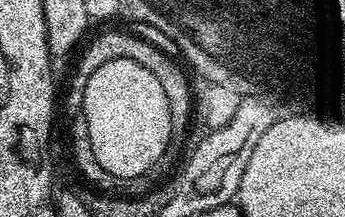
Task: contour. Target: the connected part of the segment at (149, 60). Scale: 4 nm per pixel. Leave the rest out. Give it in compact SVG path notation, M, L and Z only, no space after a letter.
M112 28L109 32L104 32L101 36L90 40L87 41L88 49L84 53L82 53L83 51L79 53L80 61L76 64L76 73L72 76L72 85L69 86L68 93L65 96L63 93L62 112L68 115L68 124L72 127L72 156L76 159L77 170L89 180L88 184L93 189L99 190L101 193L112 194L117 191L118 181L115 176L102 170L102 166L98 166L98 162L94 158L94 150L90 146L90 130L86 126L84 117L84 91L86 82L90 82L90 74L94 74L94 70L98 70L98 66L102 66L106 62L114 62L114 58L130 58L134 62L138 62L140 66L146 66L146 70L150 70L150 74L154 74L154 78L158 78L158 82L162 82L162 90L166 90L166 98L170 102L170 126L173 133L176 134L187 130L192 116L194 120L194 92L192 96L192 88L188 85L189 73L179 64L180 69L158 45L151 44L150 41L143 40L142 37L135 36L132 32L123 32L120 28Z

